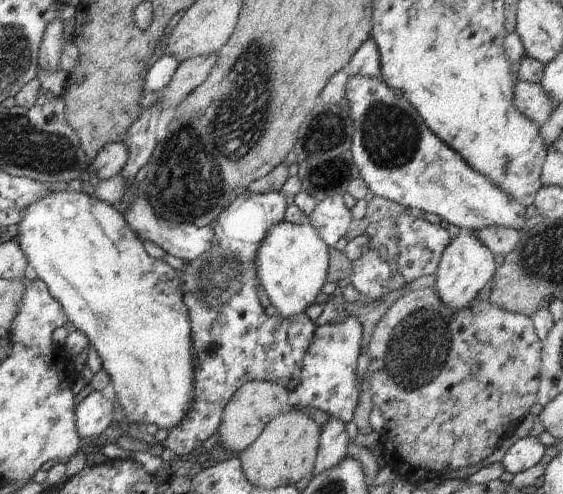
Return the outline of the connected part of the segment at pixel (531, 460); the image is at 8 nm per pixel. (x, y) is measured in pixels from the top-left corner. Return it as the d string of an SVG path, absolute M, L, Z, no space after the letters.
M527 436L518 439L505 453L502 460L504 470L516 475L541 463L545 449L538 437Z

